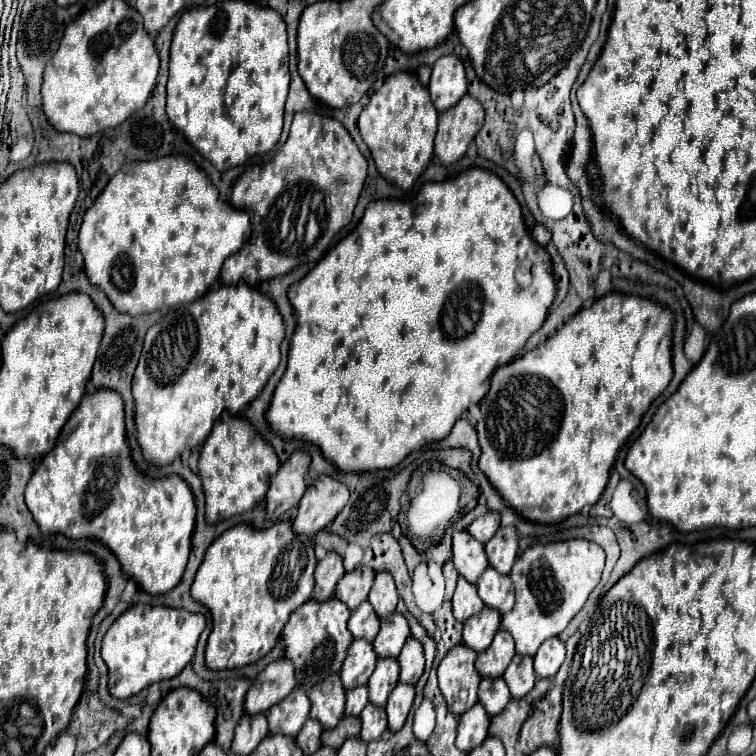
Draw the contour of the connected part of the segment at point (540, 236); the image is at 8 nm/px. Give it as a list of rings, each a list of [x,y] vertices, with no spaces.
[[[537,224],[537,226],[531,230],[531,236],[533,236],[533,240],[535,240],[539,246],[547,246],[549,240],[551,240],[551,232],[549,232],[545,226],[541,226],[541,224]]]

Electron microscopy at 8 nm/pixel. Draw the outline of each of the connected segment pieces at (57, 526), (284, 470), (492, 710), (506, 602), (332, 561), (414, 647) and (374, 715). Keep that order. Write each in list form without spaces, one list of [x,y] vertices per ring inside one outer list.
[[[97,390],[95,394],[87,394],[81,404],[77,406],[77,410],[71,414],[71,418],[67,420],[63,432],[59,434],[59,440],[55,444],[55,448],[45,454],[45,458],[39,462],[39,466],[35,468],[27,488],[25,488],[25,504],[29,508],[29,512],[33,514],[35,522],[39,524],[41,532],[43,534],[67,534],[67,538],[97,538],[101,540],[119,560],[121,564],[121,570],[125,576],[129,576],[131,580],[135,580],[139,584],[139,588],[147,594],[163,594],[163,592],[169,592],[171,588],[175,588],[175,584],[179,584],[181,576],[183,576],[183,568],[187,566],[187,556],[191,552],[191,532],[193,532],[193,524],[195,524],[195,500],[193,500],[193,494],[187,486],[187,482],[179,476],[169,476],[169,478],[161,478],[161,480],[153,480],[153,478],[145,478],[143,474],[137,472],[137,468],[133,466],[131,462],[131,456],[129,456],[129,446],[125,442],[125,414],[123,414],[123,398],[113,392],[113,390]]]
[[[293,452],[289,460],[281,464],[267,490],[267,518],[279,518],[299,504],[307,490],[305,476],[309,464],[311,456],[307,452]]]
[[[483,678],[479,686],[479,704],[487,710],[489,716],[497,716],[507,702],[511,700],[511,692],[501,678]]]
[[[491,566],[481,574],[477,588],[479,588],[479,598],[485,602],[485,606],[495,608],[501,614],[509,612],[515,606],[511,578],[507,574],[499,574]]]
[[[327,552],[327,556],[315,568],[315,594],[313,594],[313,598],[317,602],[333,598],[335,584],[341,580],[343,574],[345,574],[345,568],[343,568],[341,556],[335,552]]]
[[[409,638],[397,658],[401,672],[399,672],[399,680],[405,684],[417,684],[417,680],[423,674],[423,666],[425,666],[425,656],[423,656],[423,646],[419,640]]]
[[[367,704],[361,712],[361,722],[363,722],[363,728],[361,728],[361,738],[365,742],[371,742],[371,740],[377,740],[385,730],[387,730],[387,714],[385,714],[385,708],[379,708],[379,706],[373,706],[373,704]]]

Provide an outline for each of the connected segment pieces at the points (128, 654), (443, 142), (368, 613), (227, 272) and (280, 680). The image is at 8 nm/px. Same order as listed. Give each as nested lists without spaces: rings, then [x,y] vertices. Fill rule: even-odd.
[[[135,604],[125,610],[103,636],[101,656],[109,668],[109,694],[113,698],[125,700],[139,694],[153,682],[177,676],[193,660],[203,628],[205,618],[183,612],[183,608]]]
[[[463,96],[459,104],[455,104],[451,110],[439,114],[439,128],[435,136],[435,156],[445,164],[459,162],[469,142],[475,138],[475,134],[481,130],[485,110],[473,96]]]
[[[363,602],[349,618],[349,630],[353,638],[363,638],[373,642],[379,632],[379,618],[369,602]]]
[[[297,112],[291,124],[289,138],[273,156],[273,160],[252,166],[233,184],[231,206],[237,210],[247,210],[251,214],[253,234],[249,238],[249,244],[245,244],[239,252],[225,260],[221,268],[221,282],[235,284],[239,280],[245,280],[247,284],[259,284],[261,280],[271,280],[275,276],[287,274],[303,262],[321,260],[333,236],[351,222],[365,176],[367,160],[341,122],[319,116],[315,112]]]
[[[287,658],[271,662],[251,684],[251,688],[245,694],[243,708],[249,716],[267,712],[273,704],[279,704],[293,688],[295,688],[295,676],[293,676],[293,664]]]

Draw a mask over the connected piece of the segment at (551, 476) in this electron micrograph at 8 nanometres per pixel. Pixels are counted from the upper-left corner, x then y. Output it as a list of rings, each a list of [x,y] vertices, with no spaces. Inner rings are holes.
[[[609,292],[601,298],[597,298],[589,308],[583,308],[577,312],[567,324],[563,324],[561,330],[557,330],[553,336],[547,338],[545,344],[533,348],[525,356],[509,362],[507,366],[501,366],[493,378],[491,378],[491,390],[487,396],[481,400],[481,418],[477,422],[477,434],[479,434],[479,446],[481,446],[481,456],[479,456],[479,468],[487,476],[487,480],[493,484],[493,488],[501,494],[501,498],[523,518],[529,522],[539,522],[539,524],[559,524],[567,520],[569,516],[579,514],[585,506],[593,506],[601,492],[605,490],[607,478],[609,478],[609,468],[621,448],[621,444],[629,438],[629,434],[639,426],[641,416],[647,412],[649,404],[669,386],[673,378],[673,362],[671,362],[671,334],[673,334],[673,314],[665,306],[631,296],[631,294],[621,294],[621,292]]]

